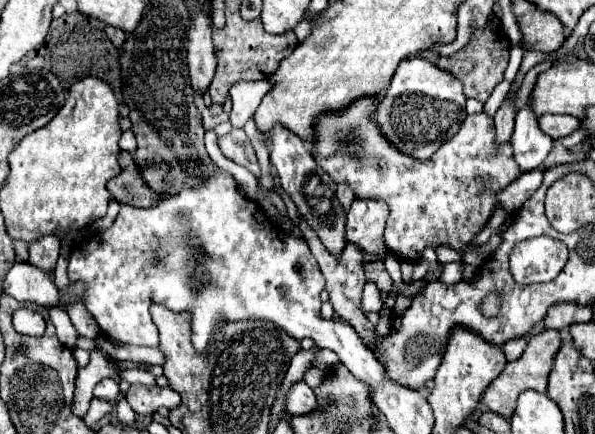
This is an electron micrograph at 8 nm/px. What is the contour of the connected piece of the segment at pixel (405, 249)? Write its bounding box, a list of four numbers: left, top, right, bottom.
[311,94,519,264]

